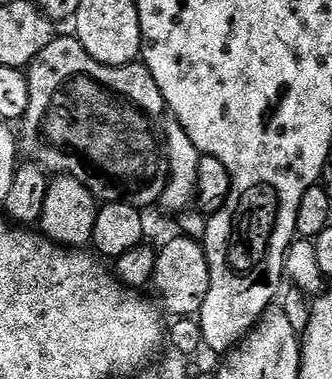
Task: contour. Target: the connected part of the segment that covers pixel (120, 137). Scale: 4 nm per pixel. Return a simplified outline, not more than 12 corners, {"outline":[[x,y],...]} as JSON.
{"outline":[[60,34],[26,68],[24,160],[147,209],[165,104]]}

